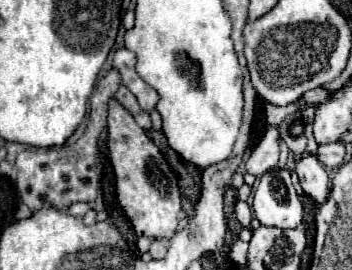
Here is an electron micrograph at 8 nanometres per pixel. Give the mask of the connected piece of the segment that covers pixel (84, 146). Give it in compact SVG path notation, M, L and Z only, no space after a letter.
M109 70L97 84L93 96L91 96L91 108L89 108L89 122L87 130L75 144L63 144L57 148L47 150L25 150L17 156L17 192L21 200L33 210L41 210L45 204L63 210L75 202L87 202L91 204L97 198L99 192L99 176L95 170L97 164L97 138L105 128L107 120L107 102L117 92L121 84L121 76L117 70Z

